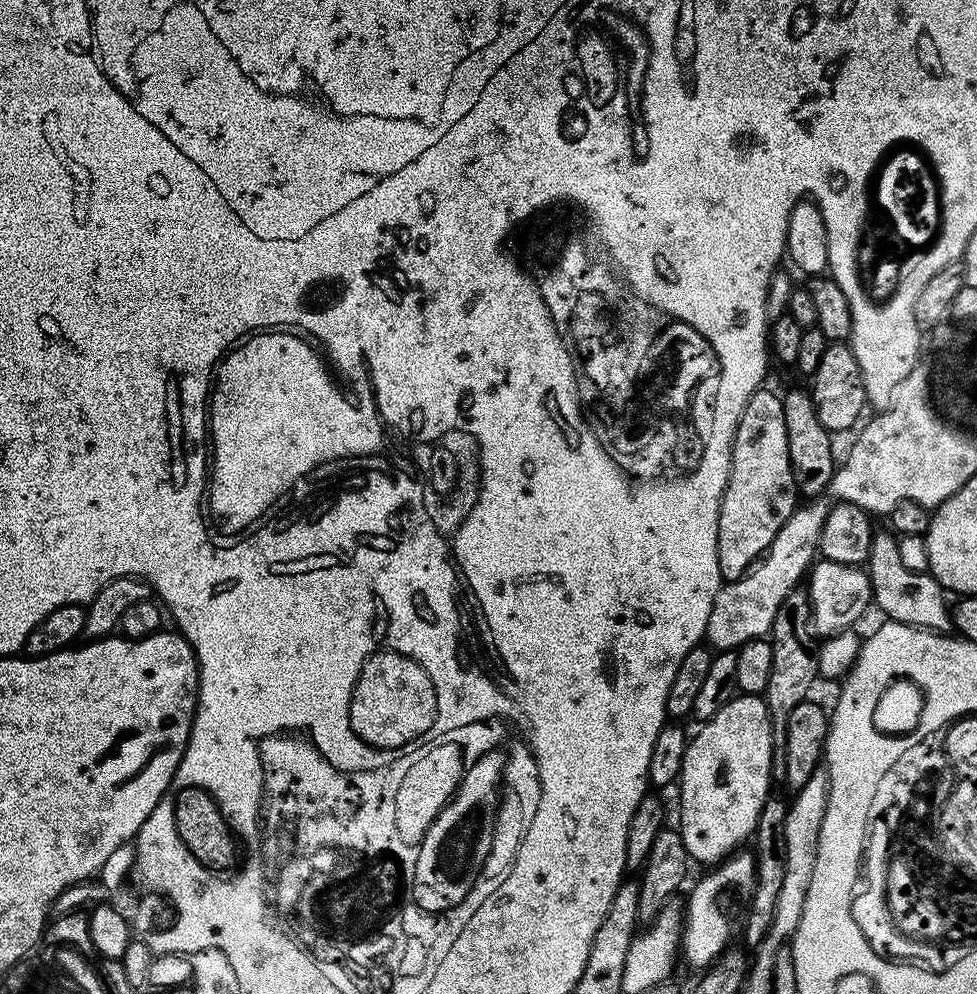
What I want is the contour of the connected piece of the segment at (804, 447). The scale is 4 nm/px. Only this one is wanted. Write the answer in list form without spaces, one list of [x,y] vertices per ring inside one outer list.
[[[792,388],[782,396],[782,414],[786,414],[786,446],[790,446],[790,466],[794,474],[797,493],[804,498],[820,498],[829,491],[832,476],[838,467],[838,456],[832,449],[833,433],[818,422],[811,391]]]

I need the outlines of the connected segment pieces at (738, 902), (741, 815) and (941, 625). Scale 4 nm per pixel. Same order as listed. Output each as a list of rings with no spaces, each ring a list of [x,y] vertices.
[[[740,850],[727,862],[713,867],[696,885],[688,896],[688,912],[686,908],[686,923],[682,928],[682,944],[688,948],[688,960],[699,970],[707,969],[724,952],[725,948],[733,943],[732,935],[737,935],[742,921],[748,910],[748,903],[752,900],[754,886],[756,885],[756,857],[751,851]]]
[[[737,694],[732,697],[730,702],[726,702],[726,706],[722,706],[722,710],[718,710],[718,714],[714,714],[710,719],[703,721],[697,728],[700,729],[697,730],[696,736],[694,732],[694,735],[688,741],[688,749],[684,755],[680,779],[678,781],[678,789],[680,788],[680,825],[678,825],[678,831],[682,842],[686,846],[689,857],[691,857],[695,863],[697,860],[700,864],[708,864],[704,866],[716,866],[721,862],[727,861],[729,857],[743,845],[740,843],[742,843],[747,836],[749,839],[749,837],[755,833],[756,823],[762,814],[762,806],[769,798],[770,789],[768,789],[768,787],[772,784],[772,755],[774,755],[772,746],[772,723],[768,717],[768,707],[766,706],[763,695],[745,696],[743,694]]]
[[[877,531],[873,535],[866,571],[872,587],[872,604],[875,607],[880,607],[881,617],[899,624],[905,624],[911,628],[922,628],[930,632],[948,634],[953,631],[954,625],[950,611],[950,600],[948,604],[947,598],[949,599],[949,597],[946,595],[946,590],[928,572],[915,572],[903,564],[902,557],[898,554],[898,539],[891,531]]]

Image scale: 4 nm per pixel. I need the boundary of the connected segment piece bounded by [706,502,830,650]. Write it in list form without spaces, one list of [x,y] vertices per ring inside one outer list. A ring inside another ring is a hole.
[[[808,502],[805,506],[797,507],[792,517],[785,522],[782,530],[774,534],[774,542],[764,551],[764,555],[745,572],[742,578],[727,581],[721,587],[720,593],[714,598],[714,606],[710,610],[710,622],[706,633],[706,640],[713,649],[735,650],[741,648],[746,642],[767,637],[772,631],[774,614],[778,614],[778,606],[805,579],[806,573],[811,569],[818,556],[820,547],[820,535],[824,519],[828,517],[829,505],[820,504],[824,502]]]

